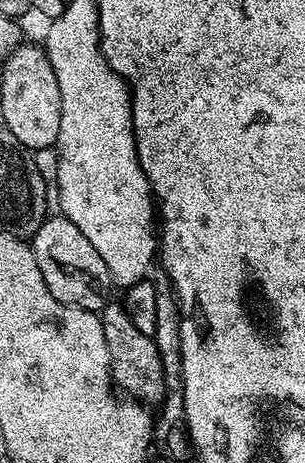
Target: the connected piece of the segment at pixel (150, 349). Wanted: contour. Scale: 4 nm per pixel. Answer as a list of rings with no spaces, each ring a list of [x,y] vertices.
[[[110,305],[100,312],[105,340],[109,346],[109,373],[118,392],[126,391],[130,400],[142,405],[157,405],[165,397],[163,363],[159,361],[159,349],[152,335],[139,333],[131,317],[116,305]]]

